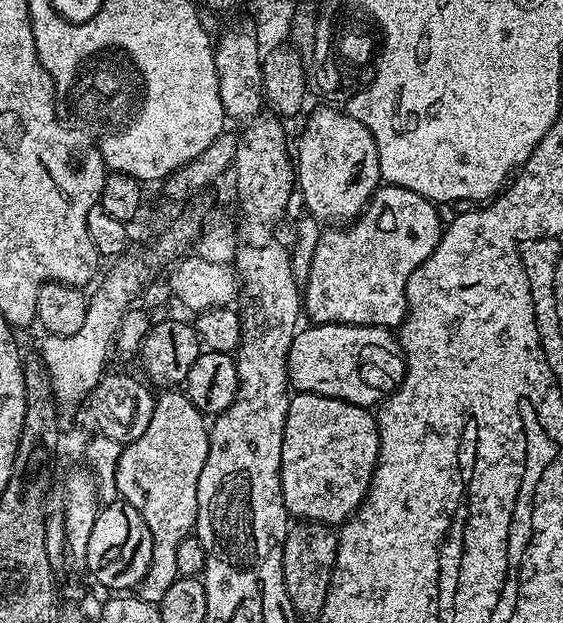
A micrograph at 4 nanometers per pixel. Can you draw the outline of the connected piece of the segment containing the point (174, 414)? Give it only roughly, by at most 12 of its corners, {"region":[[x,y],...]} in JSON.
{"region":[[157,394],[116,463],[117,496],[158,505],[136,596],[158,606],[194,532],[207,418]]}

